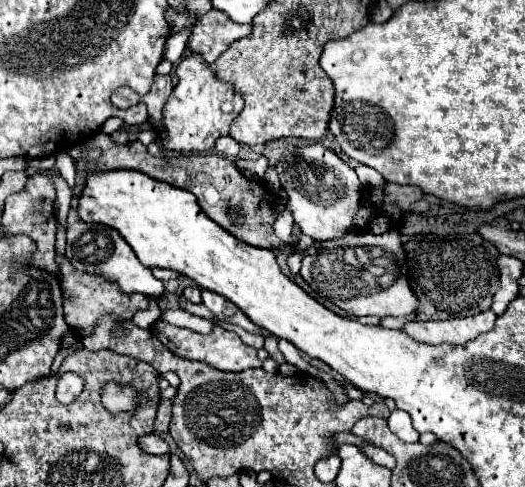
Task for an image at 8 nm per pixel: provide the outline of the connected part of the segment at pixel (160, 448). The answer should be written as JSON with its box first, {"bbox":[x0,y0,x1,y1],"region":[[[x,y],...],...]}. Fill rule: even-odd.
{"bbox":[140,434,170,456],"region":[[[148,434],[148,436],[140,438],[140,448],[142,448],[144,452],[148,452],[148,454],[156,454],[156,456],[160,456],[160,454],[168,454],[168,452],[170,452],[168,442],[162,440],[158,434]]]}

